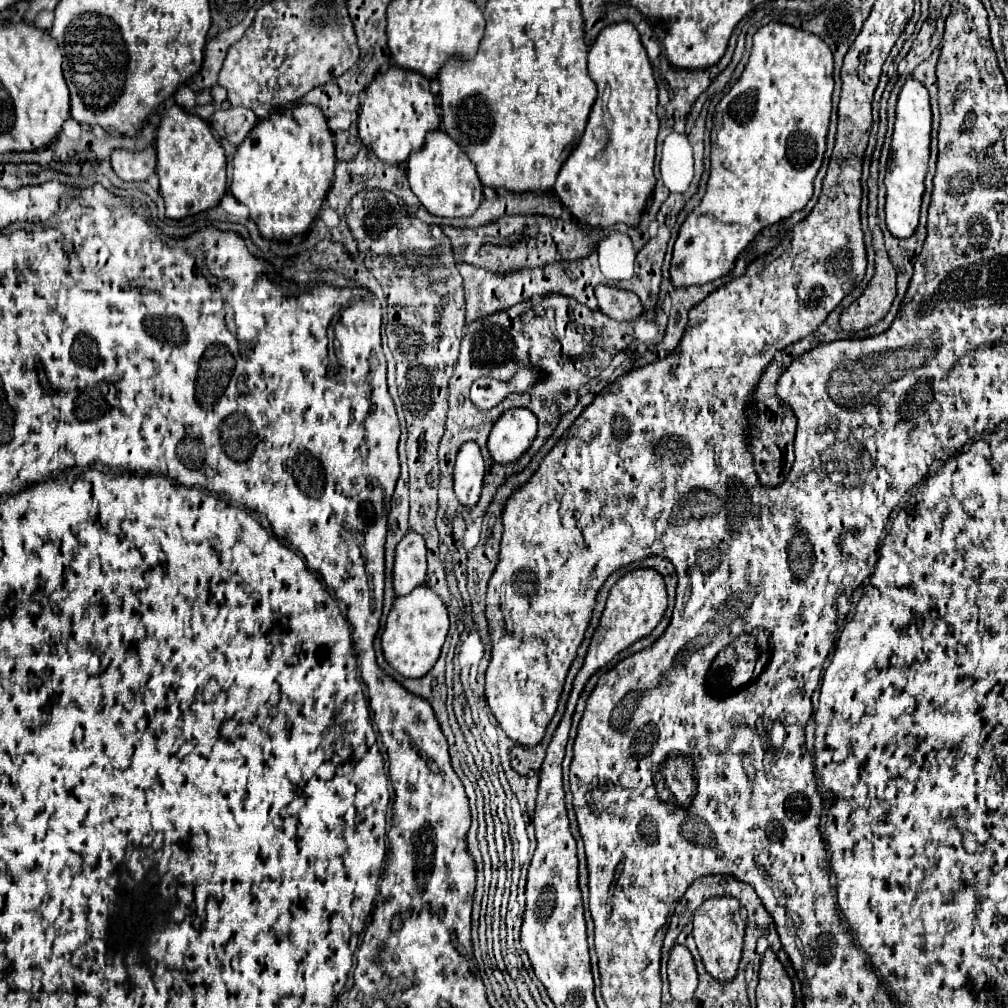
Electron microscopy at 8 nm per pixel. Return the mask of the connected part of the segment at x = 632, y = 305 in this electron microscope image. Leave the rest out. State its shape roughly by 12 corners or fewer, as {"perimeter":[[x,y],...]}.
{"perimeter":[[598,286],[600,310],[634,320],[644,306],[634,292]]}

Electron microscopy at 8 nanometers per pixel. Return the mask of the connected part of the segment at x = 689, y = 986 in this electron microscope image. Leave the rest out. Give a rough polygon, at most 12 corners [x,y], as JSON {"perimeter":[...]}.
{"perimeter":[[676,944],[668,960],[670,994],[690,1000],[698,972],[688,948]]}

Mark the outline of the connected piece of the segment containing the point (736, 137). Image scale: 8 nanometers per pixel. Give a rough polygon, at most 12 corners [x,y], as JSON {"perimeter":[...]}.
{"perimeter":[[780,22],[716,106],[674,286],[812,198],[834,56]]}

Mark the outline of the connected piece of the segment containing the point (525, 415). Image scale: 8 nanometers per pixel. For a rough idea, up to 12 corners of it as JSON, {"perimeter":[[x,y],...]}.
{"perimeter":[[528,408],[504,412],[488,438],[498,464],[516,462],[534,442]]}

